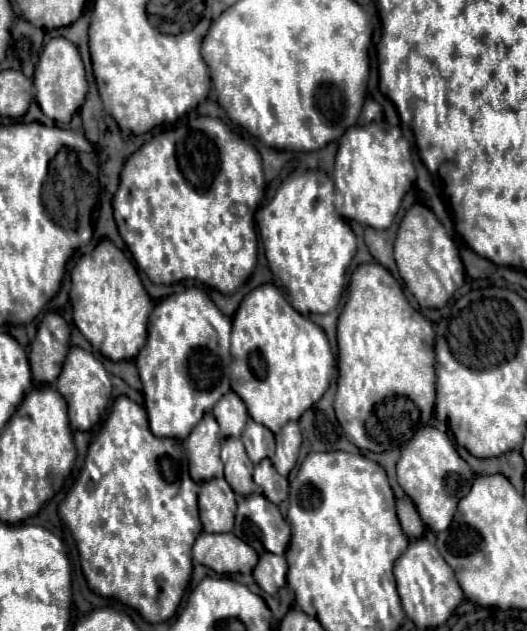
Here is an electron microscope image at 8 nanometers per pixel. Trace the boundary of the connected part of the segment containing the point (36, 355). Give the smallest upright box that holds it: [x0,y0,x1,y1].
[29,312,69,384]

